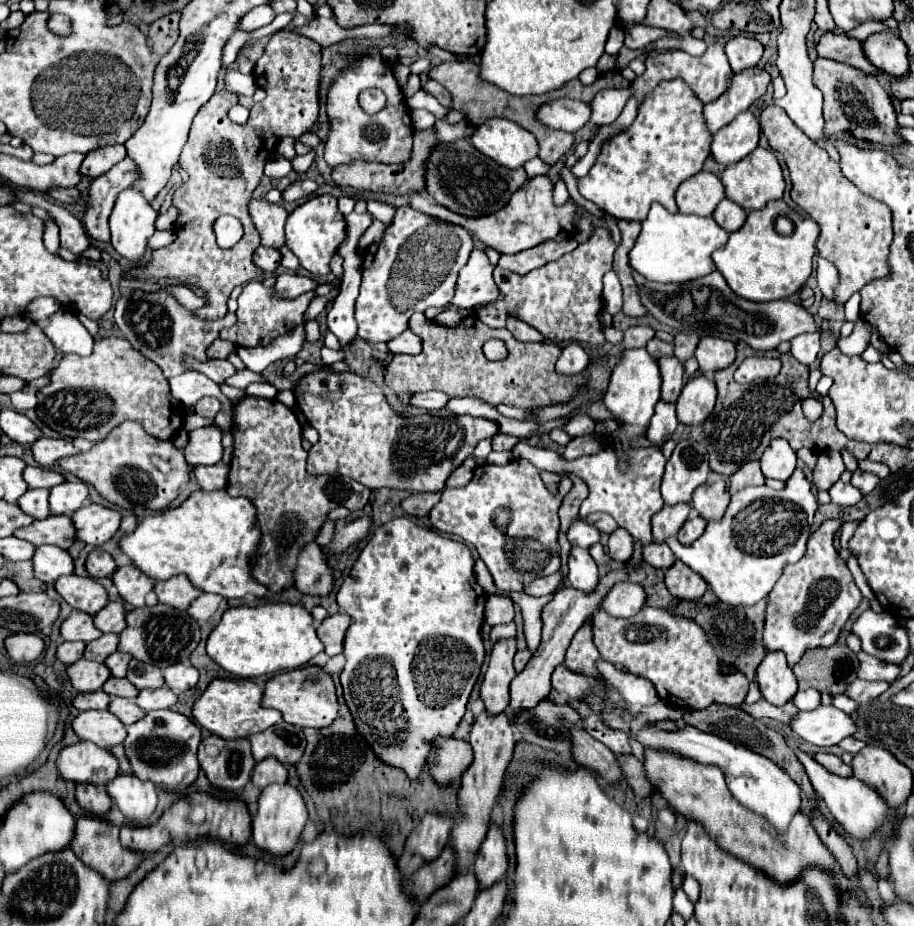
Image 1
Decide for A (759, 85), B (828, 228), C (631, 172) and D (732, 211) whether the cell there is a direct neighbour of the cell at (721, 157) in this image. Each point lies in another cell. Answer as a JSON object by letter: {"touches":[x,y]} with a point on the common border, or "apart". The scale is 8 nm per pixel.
{"A":{"touches":[729,122]},"B":{"touches":[759,124]},"C":{"touches":[709,146]},"D":"apart"}

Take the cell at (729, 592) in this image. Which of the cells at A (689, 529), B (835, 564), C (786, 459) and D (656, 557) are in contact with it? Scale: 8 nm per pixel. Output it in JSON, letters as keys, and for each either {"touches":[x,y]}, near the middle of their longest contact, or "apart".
{"A":{"touches":[694,540]},"B":{"touches":[786,564]},"C":{"touches":[793,472]},"D":{"touches":[671,550]}}

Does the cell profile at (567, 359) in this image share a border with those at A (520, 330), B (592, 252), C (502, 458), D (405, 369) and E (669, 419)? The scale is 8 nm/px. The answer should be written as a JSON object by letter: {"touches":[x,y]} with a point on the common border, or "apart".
{"A":"apart","B":{"touches":[579,342]},"C":"apart","D":{"touches":[563,373]},"E":"apart"}

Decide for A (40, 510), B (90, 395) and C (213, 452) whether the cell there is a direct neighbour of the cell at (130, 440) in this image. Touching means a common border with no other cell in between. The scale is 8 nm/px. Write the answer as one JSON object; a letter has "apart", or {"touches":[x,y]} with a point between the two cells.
{"A":"apart","B":{"touches":[143,428]},"C":{"touches":[186,460]}}

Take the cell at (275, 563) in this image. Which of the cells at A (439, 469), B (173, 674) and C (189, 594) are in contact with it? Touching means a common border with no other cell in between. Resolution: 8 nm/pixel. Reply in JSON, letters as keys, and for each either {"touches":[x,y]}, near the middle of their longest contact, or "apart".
{"A":{"touches":[334,474]},"B":"apart","C":"apart"}

